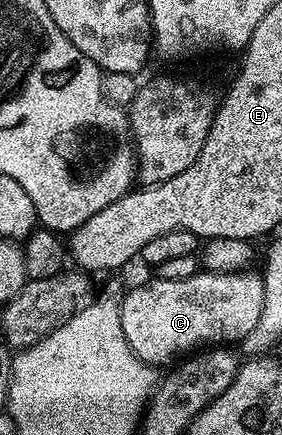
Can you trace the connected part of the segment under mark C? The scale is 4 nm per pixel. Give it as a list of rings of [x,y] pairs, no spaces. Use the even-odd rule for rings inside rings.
[[[202,270],[198,275],[192,278],[184,278],[183,280],[160,280],[157,278],[151,279],[150,283],[140,286],[139,288],[129,289],[121,297],[120,300],[120,326],[124,330],[124,338],[128,342],[128,346],[136,358],[140,358],[146,364],[151,366],[159,366],[158,364],[166,364],[169,360],[177,361],[179,357],[183,354],[189,353],[191,350],[189,348],[194,348],[197,344],[206,344],[202,346],[226,346],[229,340],[238,340],[238,342],[243,341],[247,336],[249,336],[250,331],[253,330],[257,324],[259,318],[259,312],[262,309],[262,303],[264,302],[264,290],[262,289],[262,277],[261,275],[255,274],[253,276],[250,272],[244,272],[244,270],[237,270],[234,272],[213,272]]]

